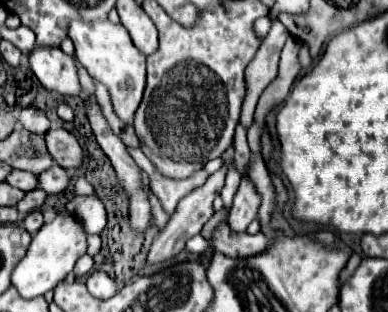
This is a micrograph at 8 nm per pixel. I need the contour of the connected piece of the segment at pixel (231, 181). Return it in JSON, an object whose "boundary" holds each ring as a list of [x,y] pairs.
{"boundary":[[[231,161],[229,165],[227,165],[227,177],[225,177],[225,185],[223,185],[223,189],[221,189],[221,199],[223,199],[223,207],[229,211],[231,209],[231,203],[233,203],[233,197],[235,197],[235,193],[237,193],[237,189],[239,189],[239,183],[241,183],[241,173],[239,173],[239,169],[235,167],[235,161]]]}

